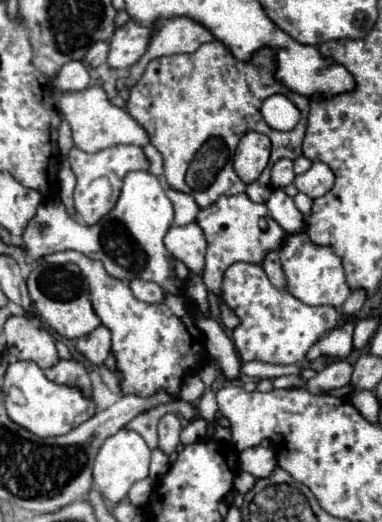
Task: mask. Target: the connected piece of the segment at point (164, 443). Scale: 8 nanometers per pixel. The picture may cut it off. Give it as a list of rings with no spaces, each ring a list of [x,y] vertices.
[[[167,413],[159,421],[159,447],[169,455],[175,451],[179,443],[179,431],[181,431],[181,421],[175,413]]]

